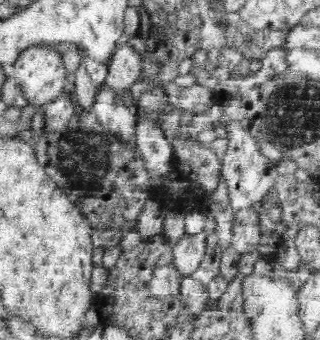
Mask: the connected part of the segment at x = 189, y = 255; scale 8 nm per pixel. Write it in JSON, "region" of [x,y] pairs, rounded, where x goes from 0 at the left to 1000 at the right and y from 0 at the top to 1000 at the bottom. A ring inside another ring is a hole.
{"region":[[[644,671],[631,685],[606,691],[575,685],[541,724],[541,771],[566,803],[575,803],[575,815],[594,812],[594,803],[609,803],[619,779],[631,774],[641,753],[653,676],[653,671]]]}

